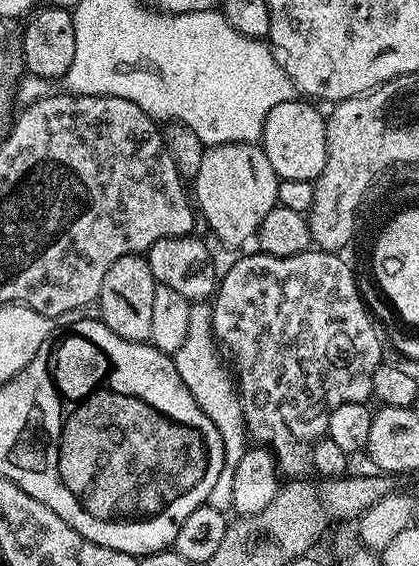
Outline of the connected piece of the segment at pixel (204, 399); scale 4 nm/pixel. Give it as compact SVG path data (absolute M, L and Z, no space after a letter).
M197 302L192 305L191 318L187 322L187 338L183 346L179 346L179 350L172 353L172 357L175 370L179 370L179 378L183 378L183 386L191 390L191 398L199 402L203 414L207 414L207 418L215 422L215 430L219 430L219 438L223 440L225 465L223 470L219 470L219 478L216 479L215 486L211 486L211 494L207 502L212 508L232 509L231 489L235 479L235 466L239 466L239 458L243 458L245 453L247 433L234 377L223 363L218 341L213 338L213 309L208 303Z

